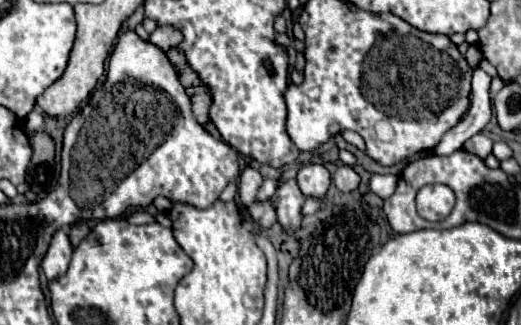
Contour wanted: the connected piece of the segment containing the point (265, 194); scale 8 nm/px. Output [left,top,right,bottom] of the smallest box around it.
[258,179,276,201]

